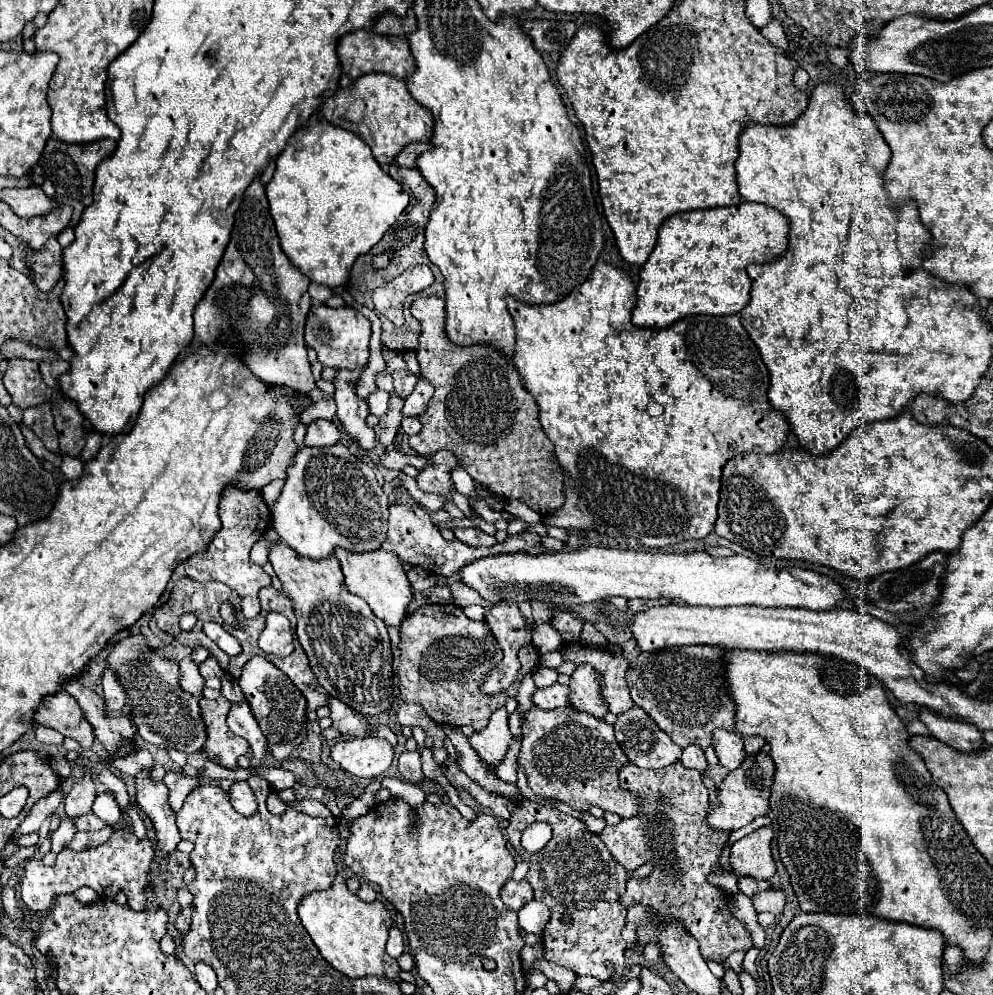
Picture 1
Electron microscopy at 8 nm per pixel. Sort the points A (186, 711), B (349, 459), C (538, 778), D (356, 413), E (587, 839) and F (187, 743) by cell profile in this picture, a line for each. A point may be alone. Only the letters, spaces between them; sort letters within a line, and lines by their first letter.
A F
B
C
D
E

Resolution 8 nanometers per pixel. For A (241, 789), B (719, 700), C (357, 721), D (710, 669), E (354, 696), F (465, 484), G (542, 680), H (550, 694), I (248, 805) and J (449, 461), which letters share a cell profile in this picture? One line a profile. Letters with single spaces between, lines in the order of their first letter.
A I
B D
C
E
F
G
H
J

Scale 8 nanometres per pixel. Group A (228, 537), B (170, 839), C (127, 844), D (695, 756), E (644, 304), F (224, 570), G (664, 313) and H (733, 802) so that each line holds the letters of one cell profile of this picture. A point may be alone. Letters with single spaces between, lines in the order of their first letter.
A F
B
C
D
E G
H

